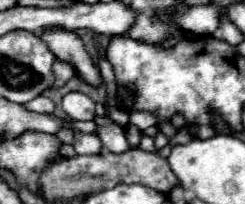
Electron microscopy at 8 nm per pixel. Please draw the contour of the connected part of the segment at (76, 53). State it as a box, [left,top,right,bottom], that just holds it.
[42,27,102,85]

